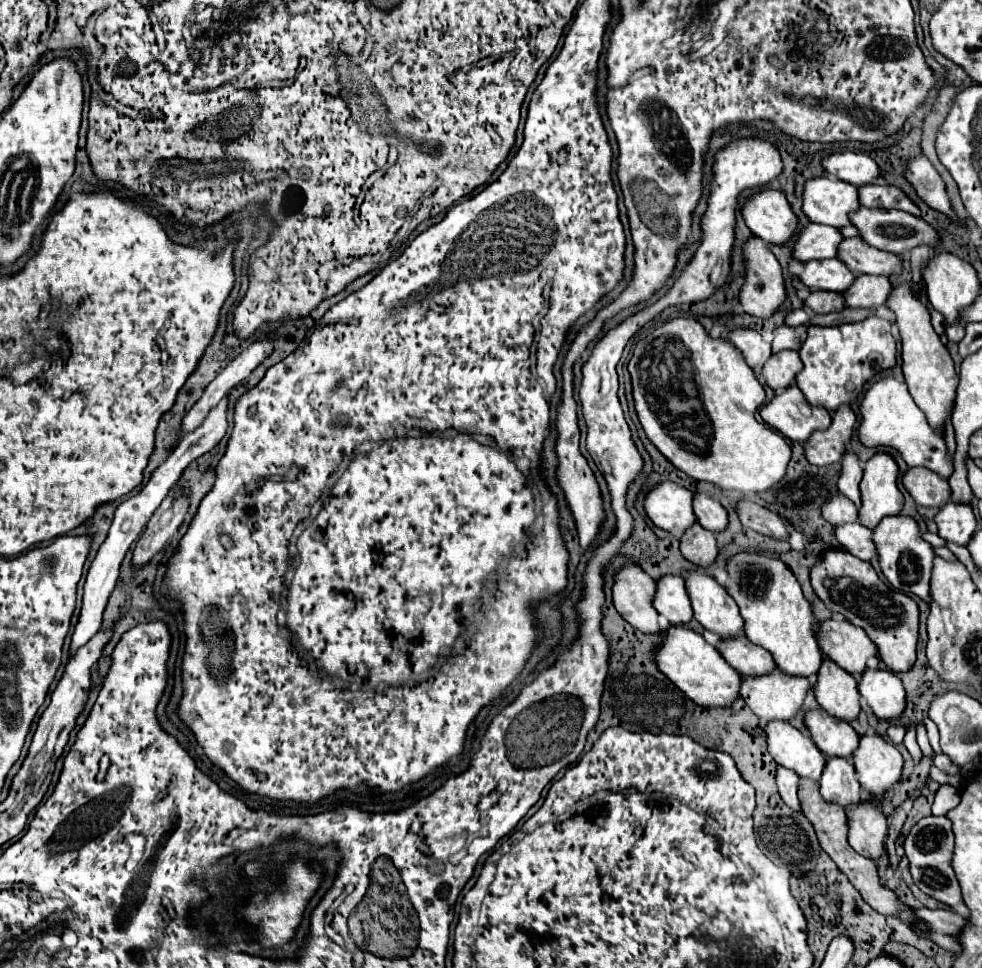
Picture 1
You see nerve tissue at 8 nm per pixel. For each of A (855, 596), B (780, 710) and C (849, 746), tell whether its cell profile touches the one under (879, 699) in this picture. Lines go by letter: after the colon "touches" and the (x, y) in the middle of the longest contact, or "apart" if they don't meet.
A: touches (889, 670)
B: apart
C: apart

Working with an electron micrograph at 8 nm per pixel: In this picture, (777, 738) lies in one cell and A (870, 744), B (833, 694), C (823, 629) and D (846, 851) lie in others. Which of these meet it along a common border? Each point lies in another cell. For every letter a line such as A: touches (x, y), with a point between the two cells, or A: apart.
A: apart
B: apart
C: apart
D: touches (810, 779)

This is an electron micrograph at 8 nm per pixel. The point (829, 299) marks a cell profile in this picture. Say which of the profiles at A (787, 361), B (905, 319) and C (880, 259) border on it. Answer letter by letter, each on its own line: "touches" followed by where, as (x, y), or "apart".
A: apart
B: apart
C: apart

